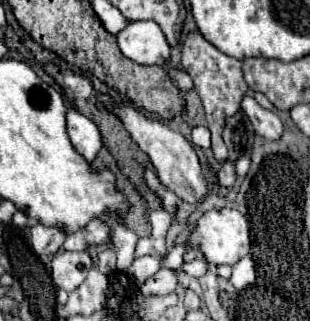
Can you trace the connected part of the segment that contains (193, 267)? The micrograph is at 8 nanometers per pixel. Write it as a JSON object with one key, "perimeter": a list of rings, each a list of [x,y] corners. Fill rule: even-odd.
{"perimeter":[[[194,259],[193,261],[184,263],[181,269],[194,277],[201,277],[207,271],[207,262],[204,259]]]}

